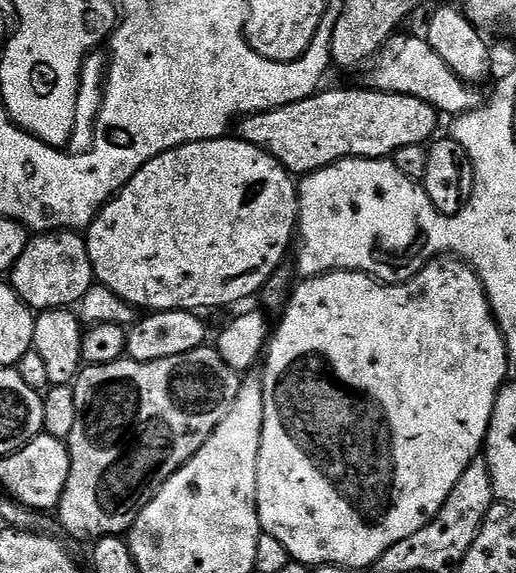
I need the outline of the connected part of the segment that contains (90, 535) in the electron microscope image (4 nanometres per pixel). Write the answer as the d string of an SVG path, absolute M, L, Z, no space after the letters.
M211 346L189 350L189 354L177 354L173 358L161 358L157 362L137 362L130 358L124 358L108 364L86 365L80 371L79 377L73 385L77 398L77 422L73 425L73 434L65 441L71 461L69 462L69 482L65 482L65 490L61 494L61 502L57 509L57 520L61 528L64 528L69 535L76 536L79 540L88 540L88 542L100 540L102 536L122 537L124 534L130 533L133 522L139 517L141 510L145 510L147 503L155 497L157 490L161 490L164 482L177 469L185 466L185 462L189 462L189 458L193 458L193 454L197 454L197 450L201 450L201 446L205 446L209 434L213 434L213 430L217 430L221 418L225 418L225 414L229 414L229 410L237 398L240 379L240 373L225 366L221 354Z

